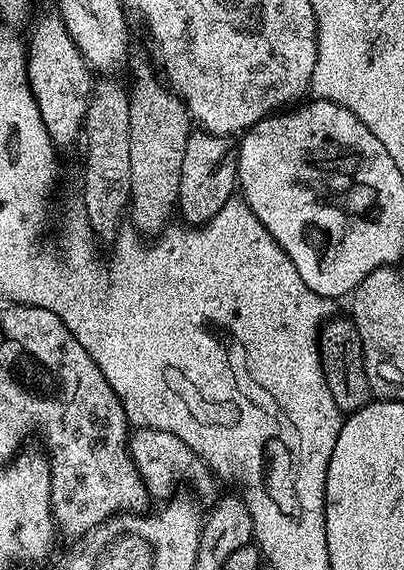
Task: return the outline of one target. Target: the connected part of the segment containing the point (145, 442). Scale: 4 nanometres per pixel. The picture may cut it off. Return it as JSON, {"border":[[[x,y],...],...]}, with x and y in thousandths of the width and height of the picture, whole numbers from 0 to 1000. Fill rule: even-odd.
{"border":[[[337,751],[319,768],[319,795],[337,816],[356,851],[366,854],[376,874],[394,874],[394,879],[418,877],[436,870],[438,851],[458,847],[475,854],[473,860],[500,881],[515,882],[535,877],[537,849],[532,833],[517,816],[480,793],[443,763],[413,756],[394,756],[384,751]],[[507,877],[507,879],[505,879]]]}

